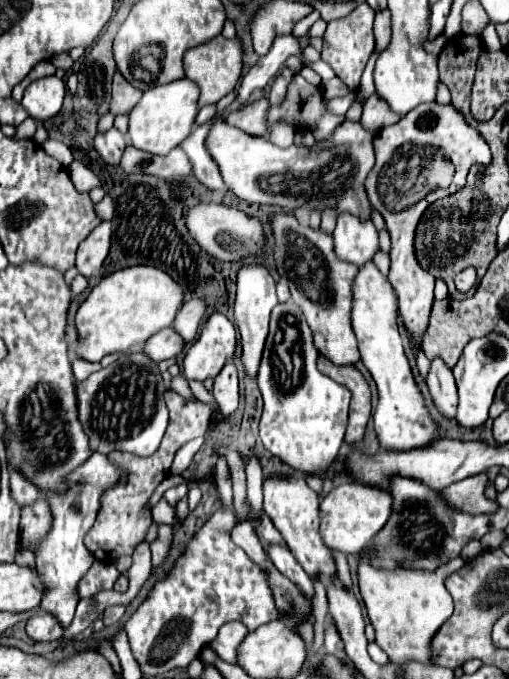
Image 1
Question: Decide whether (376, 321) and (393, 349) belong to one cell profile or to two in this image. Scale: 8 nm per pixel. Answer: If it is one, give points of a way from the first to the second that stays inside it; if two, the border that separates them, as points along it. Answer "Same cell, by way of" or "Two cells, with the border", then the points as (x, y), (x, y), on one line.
Same cell, by way of (380, 337)

